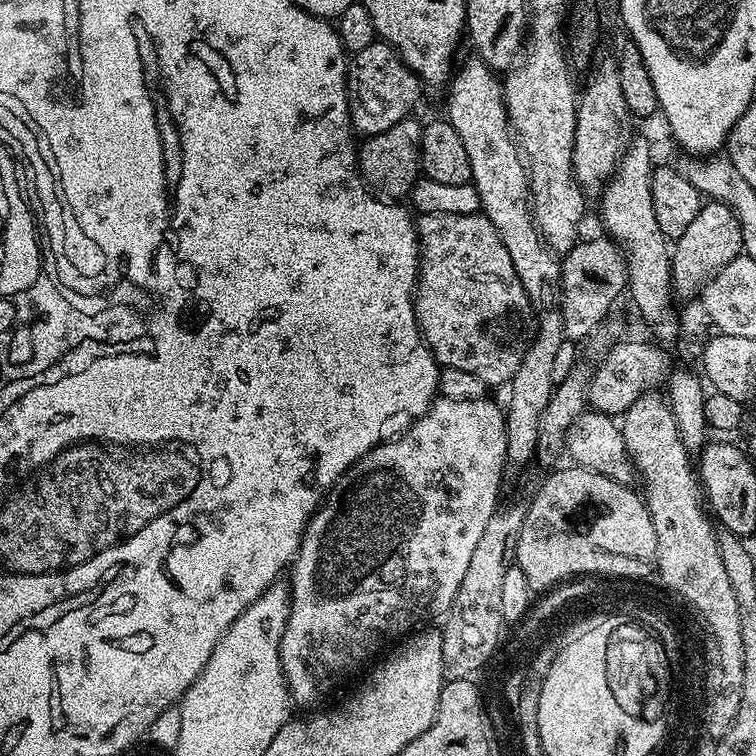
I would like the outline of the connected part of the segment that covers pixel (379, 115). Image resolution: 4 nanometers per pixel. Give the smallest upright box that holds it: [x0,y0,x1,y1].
[348,42,420,136]

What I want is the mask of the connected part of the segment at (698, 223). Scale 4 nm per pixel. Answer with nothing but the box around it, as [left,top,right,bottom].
[670,202,742,297]

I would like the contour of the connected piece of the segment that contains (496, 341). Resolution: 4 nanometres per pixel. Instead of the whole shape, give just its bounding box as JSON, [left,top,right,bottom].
[414,212,530,386]

